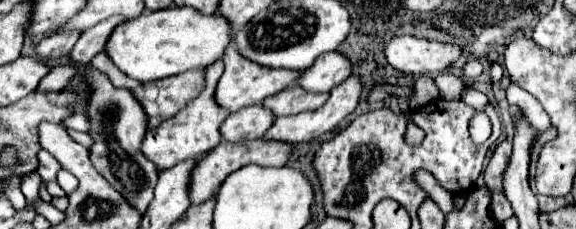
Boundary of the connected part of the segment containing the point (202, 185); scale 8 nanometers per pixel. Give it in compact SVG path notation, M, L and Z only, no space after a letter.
M220 140L216 148L212 148L202 160L196 162L190 174L190 186L188 186L188 198L192 206L200 206L206 200L210 200L216 192L216 188L242 166L256 164L256 166L284 166L284 162L290 156L290 144L266 144L264 140L252 140L252 142L242 142L242 144L230 144L226 140Z

